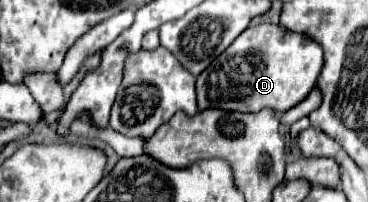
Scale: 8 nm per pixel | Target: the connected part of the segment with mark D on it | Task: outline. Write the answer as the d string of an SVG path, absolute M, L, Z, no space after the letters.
M261 23L243 31L199 77L197 77L197 103L199 109L229 109L229 111L259 111L259 109L275 109L287 111L301 103L309 91L315 87L317 77L323 69L323 49L315 41L307 41L301 33L291 33L281 25Z

